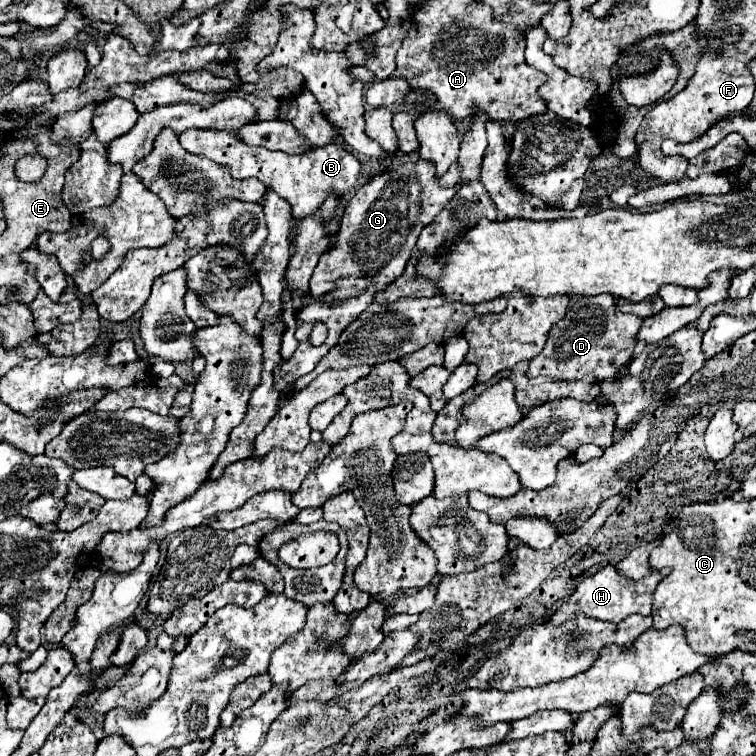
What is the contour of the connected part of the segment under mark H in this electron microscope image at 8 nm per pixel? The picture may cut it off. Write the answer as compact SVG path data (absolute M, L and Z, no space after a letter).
M603 567L599 569L595 575L587 577L583 583L577 585L577 589L573 591L573 595L569 597L567 603L563 603L553 615L551 615L551 623L553 625L561 625L565 619L569 619L573 613L583 611L589 617L601 619L601 621L621 621L631 613L639 613L639 615L649 615L651 613L651 599L653 599L653 591L657 587L657 583L661 581L661 573L653 571L651 575L635 581L629 579L625 575L621 575L617 571L617 567Z

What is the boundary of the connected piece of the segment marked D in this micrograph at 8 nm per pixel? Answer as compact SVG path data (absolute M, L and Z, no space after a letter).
M611 295L575 297L567 309L567 315L549 331L545 349L531 359L527 377L551 377L557 381L585 381L597 383L615 377L625 363L633 357L635 335L643 319L617 309Z

